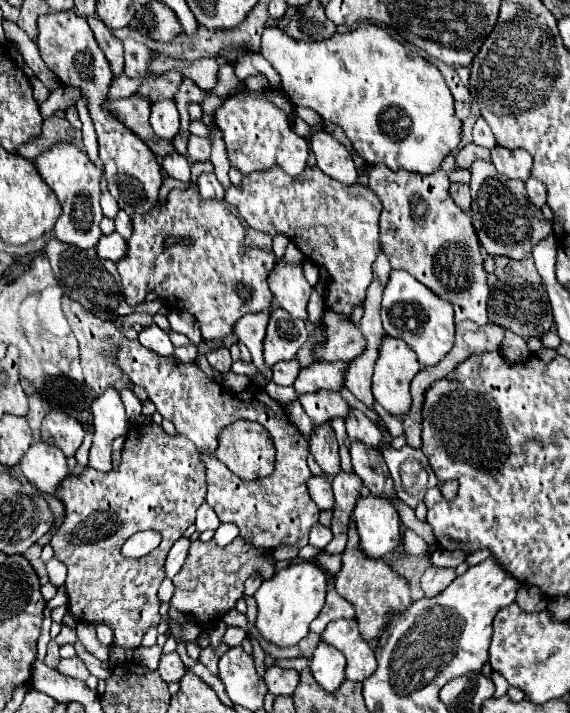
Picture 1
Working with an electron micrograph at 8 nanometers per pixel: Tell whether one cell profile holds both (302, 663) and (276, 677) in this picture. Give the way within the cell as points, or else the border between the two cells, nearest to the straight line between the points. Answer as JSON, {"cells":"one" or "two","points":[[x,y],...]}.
{"cells":"two","points":[[276,665],[288,669],[295,669],[297,670],[297,672],[300,673]]}

